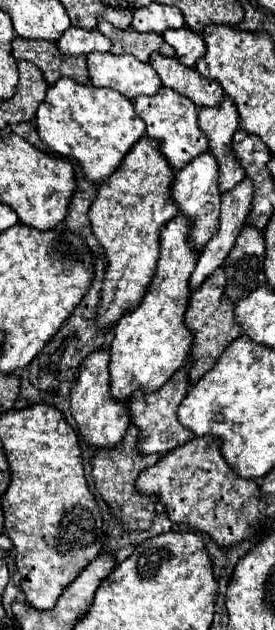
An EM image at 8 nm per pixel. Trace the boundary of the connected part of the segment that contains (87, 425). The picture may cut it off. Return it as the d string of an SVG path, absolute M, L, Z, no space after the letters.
M104 348L94 350L92 354L88 354L78 370L78 378L72 386L72 416L78 422L80 434L82 438L96 448L108 448L114 446L118 440L122 440L122 436L126 434L126 428L130 426L130 410L128 410L128 402L126 400L114 400L110 394L110 372L108 372L108 364L110 364L110 352Z

